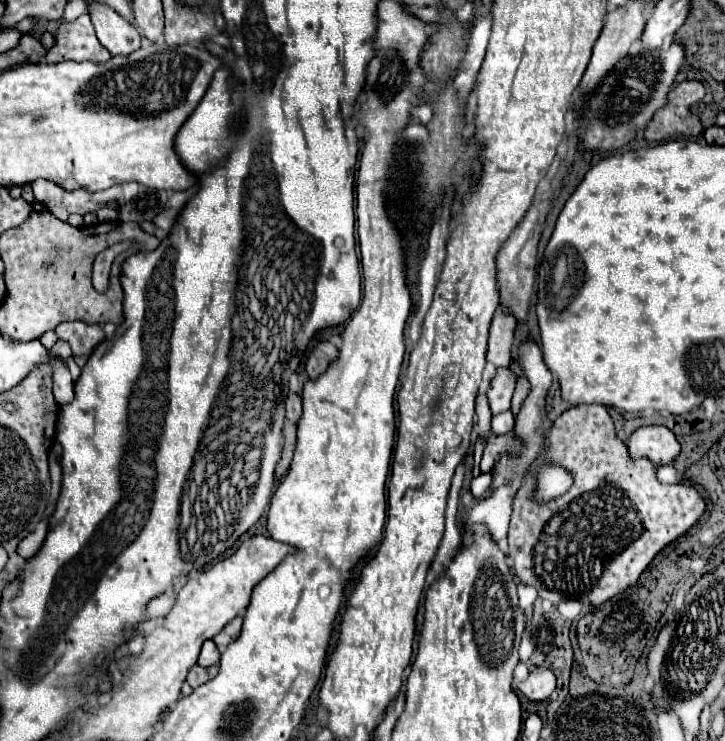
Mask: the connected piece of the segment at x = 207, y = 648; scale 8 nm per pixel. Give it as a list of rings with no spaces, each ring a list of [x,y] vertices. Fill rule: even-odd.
[[[206,640],[204,646],[202,646],[202,652],[200,652],[200,656],[198,656],[198,664],[200,664],[200,666],[212,666],[212,664],[216,664],[218,660],[220,660],[220,652],[218,652],[214,640]]]

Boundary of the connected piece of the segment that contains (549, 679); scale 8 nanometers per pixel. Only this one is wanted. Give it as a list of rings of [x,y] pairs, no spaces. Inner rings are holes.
[[[536,668],[518,688],[524,692],[526,698],[536,702],[546,702],[550,700],[550,694],[556,690],[556,676],[552,674],[552,670]]]

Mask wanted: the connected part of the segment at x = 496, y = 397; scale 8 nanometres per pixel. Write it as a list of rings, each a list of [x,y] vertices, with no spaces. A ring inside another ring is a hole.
[[[508,366],[496,370],[496,376],[492,378],[488,392],[486,392],[492,414],[500,414],[500,412],[510,410],[510,400],[514,394],[516,380],[518,380],[518,376]]]

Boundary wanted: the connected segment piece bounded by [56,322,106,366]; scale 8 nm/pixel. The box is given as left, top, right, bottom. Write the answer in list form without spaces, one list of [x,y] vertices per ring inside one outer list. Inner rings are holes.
[[[70,322],[64,324],[62,330],[56,330],[58,338],[70,342],[72,346],[72,354],[78,366],[84,366],[88,362],[88,358],[92,356],[94,348],[106,340],[102,326],[90,326],[84,322]]]

